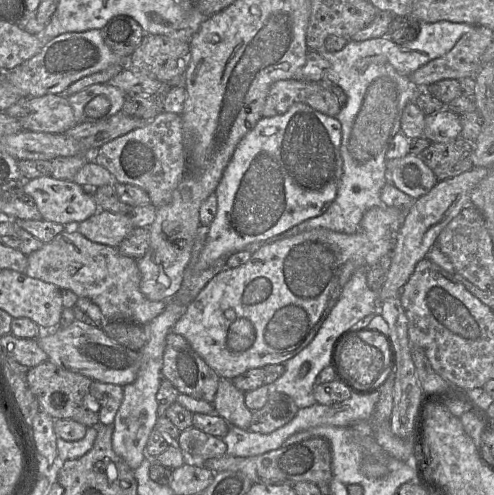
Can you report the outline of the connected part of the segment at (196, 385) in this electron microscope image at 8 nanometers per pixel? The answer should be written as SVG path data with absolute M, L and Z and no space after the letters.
M171 331L166 337L163 355L163 379L169 380L179 393L213 403L221 377L196 353L188 341Z

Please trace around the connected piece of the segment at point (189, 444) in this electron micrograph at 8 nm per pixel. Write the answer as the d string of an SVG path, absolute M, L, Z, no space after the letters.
M194 426L181 431L176 442L188 460L193 462L204 462L227 454L227 445L223 439L204 433Z

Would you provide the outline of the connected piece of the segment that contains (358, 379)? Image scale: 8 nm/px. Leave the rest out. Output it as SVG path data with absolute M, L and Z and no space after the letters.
M350 336L342 341L335 354L343 373L355 386L365 389L374 386L384 364L384 356L377 347L359 336Z

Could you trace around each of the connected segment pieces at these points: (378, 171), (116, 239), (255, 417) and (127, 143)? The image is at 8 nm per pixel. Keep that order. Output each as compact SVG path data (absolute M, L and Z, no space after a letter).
M450 21L421 23L418 36L401 45L394 43L390 36L384 36L359 42L348 40L341 50L335 52L318 50L331 64L324 83L339 86L347 96L345 105L336 116L342 129L340 153L343 160L343 174L337 195L319 216L305 220L268 240L249 244L244 250L252 254L266 244L316 228L352 234L358 230L364 213L380 205L409 210L416 199L388 181L386 152L393 137L401 129L405 106L414 101L421 90L410 76L419 67L448 53L472 27L470 24Z
M99 210L78 223L77 231L92 242L111 247L118 245L129 235L134 226L127 214Z
M280 392L269 395L266 404L252 414L249 430L268 434L289 423L297 414L299 407L293 399Z
M162 112L147 122L144 127L137 128L102 145L92 153L92 160L106 168L114 176L115 182L131 184L146 191L151 204L156 208L168 204L172 199L174 190L182 180L186 168L181 115Z

